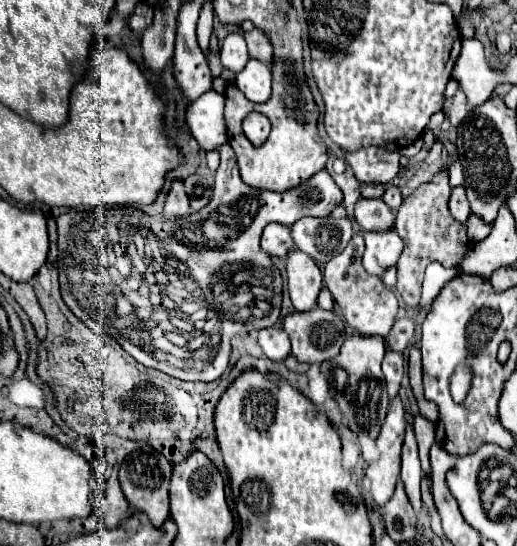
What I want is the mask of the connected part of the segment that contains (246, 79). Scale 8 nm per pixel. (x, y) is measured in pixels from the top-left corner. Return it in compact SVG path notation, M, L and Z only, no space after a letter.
M250 59L236 77L236 87L254 103L264 103L270 95L272 71L258 59Z

